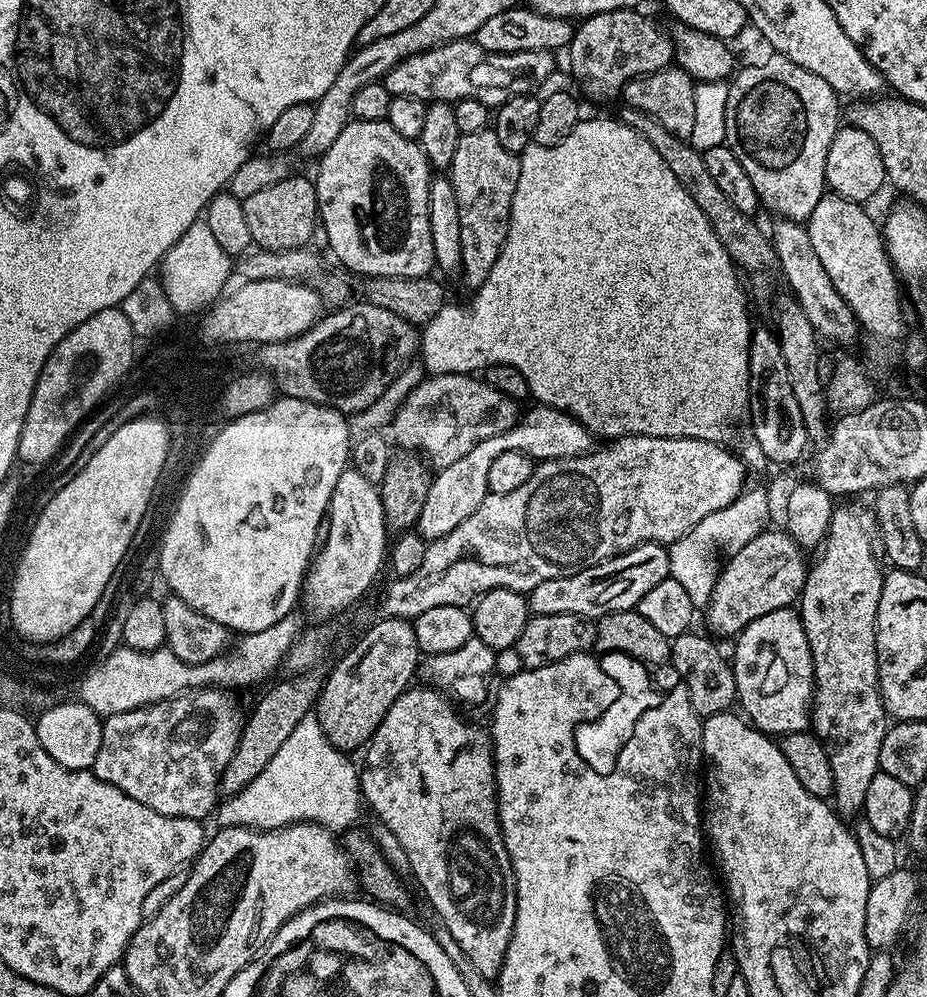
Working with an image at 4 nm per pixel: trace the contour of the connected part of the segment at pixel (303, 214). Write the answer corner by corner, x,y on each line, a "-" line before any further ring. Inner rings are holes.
290,174
282,182
274,182
274,186
258,190
258,194
250,194
243,202
255,247
266,250
302,248
309,243
312,231
317,231
316,186
309,177
307,180
304,176

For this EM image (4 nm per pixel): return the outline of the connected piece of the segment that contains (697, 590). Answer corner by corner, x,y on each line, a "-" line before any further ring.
758,484
745,487
739,498
730,506
706,515
686,535
667,545
669,579
681,583
683,590
690,597
690,602
698,610
705,609
719,576
718,566
708,559
708,554
713,552
714,546
736,551
746,546
747,542
752,542
758,534
767,531
770,527
770,502
765,490

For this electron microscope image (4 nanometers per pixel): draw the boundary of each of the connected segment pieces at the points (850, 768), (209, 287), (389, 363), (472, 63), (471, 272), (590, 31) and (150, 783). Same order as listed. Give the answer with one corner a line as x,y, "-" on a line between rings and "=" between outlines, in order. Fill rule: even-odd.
848,502
837,503
832,509
832,521
818,552
820,557
817,558
816,565
813,563
809,567
808,577
804,579
798,611
802,626
806,630
806,642
810,646
814,666
810,728
820,739
830,758
830,770
834,770
832,796
835,811
845,817
852,815
855,817
863,809
870,781
880,771
878,750
882,750
882,738
886,734
890,720
884,710
884,700
880,696
876,653
878,598
882,598
884,581
884,572
882,567
880,568
881,557
878,555
876,513
867,503
844,503
=
199,220
191,224
186,234
165,254
158,266
158,279
173,311
177,314
199,313
219,299
230,276
232,258
215,241
214,234
=
353,302
345,303
343,306
332,310
332,313
321,315
317,320
316,325
308,332
303,332
300,336
295,336
293,340
284,340
281,344
266,344
263,345
262,352
264,352
264,360
268,363
267,371
274,377
275,387
281,393
290,398
298,398
306,402
314,402
315,404
325,404
327,408
333,408
345,414
353,412
360,412
366,406
373,404
376,399
388,389
389,383
396,379
401,372
404,371
408,360
417,355
418,352
418,332
413,325
408,324
396,314
392,314
390,310
383,309
382,306
374,306
367,302
359,302
360,304
352,304
=
475,39
452,40
448,44
439,44
425,52
414,54
398,62
385,74
383,84
391,96
409,96
425,102
455,102
474,98
489,106
499,106
515,96
527,96
535,93
539,84
544,84
552,76
553,53
519,52
518,54
478,54
=
491,127
474,134
461,134
450,169
454,194
458,197
458,226
462,226
462,260
460,272
469,290
475,290
486,282
498,254
506,242
510,210
514,202
514,190
518,190
520,157
506,150
498,142
498,134
=
636,8
606,10
602,14
586,16
575,25
572,40
566,49
568,68
576,79
576,84
592,100
612,100
623,93
624,87
635,76
648,76
651,72
661,72
674,60
672,37
663,32
648,16
643,16
=
198,688
157,704
148,704
144,708
135,708
129,712
107,717
104,720
104,729
102,730
102,746
98,746
98,758
91,771
95,772
98,778
102,778
102,782
110,782
110,786
118,786
118,790
122,790
122,794
130,794
130,798
134,798
134,802
142,802
142,806
150,806
150,810
158,810
158,814
163,816
181,816
199,821
203,821
204,816
211,817
218,804
223,772
234,756
242,729
242,716
240,718
239,714
236,713
236,700
232,696
235,695
231,691
222,688

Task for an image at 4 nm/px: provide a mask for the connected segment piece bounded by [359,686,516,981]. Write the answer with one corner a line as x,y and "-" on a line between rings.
431,686
409,687
407,692
402,693
386,710
386,718
378,726
378,730
372,735
371,740
366,745
364,756
364,768
359,769
360,773
360,790
362,800
365,805
368,804
376,811
375,819
388,827
390,834
402,842
402,850
406,850
408,859
408,868
414,879
420,883
420,888
424,891
426,899
432,903
434,911
440,915
439,923
450,934
454,934
454,942
462,946
466,958
474,962
474,970
482,974
487,980
495,981
502,970
502,962
506,958
506,950
510,946
510,938
514,930
514,918
516,917
516,883
512,877
512,863
506,854
504,839
500,833
500,819
496,813
496,767
492,757
492,741
489,733
483,727
477,727
469,722
465,717
456,713
457,705
442,692
437,692

